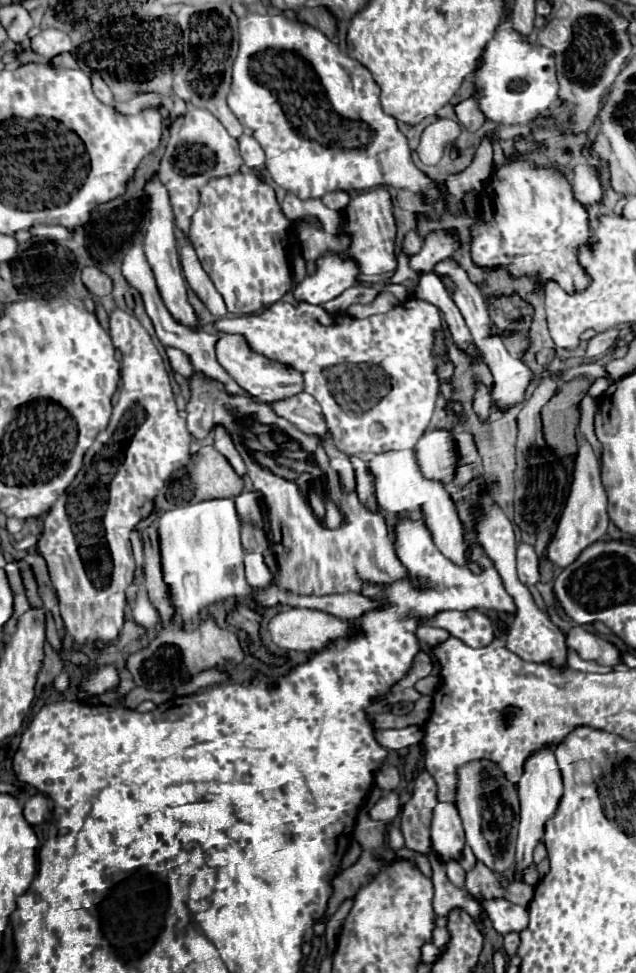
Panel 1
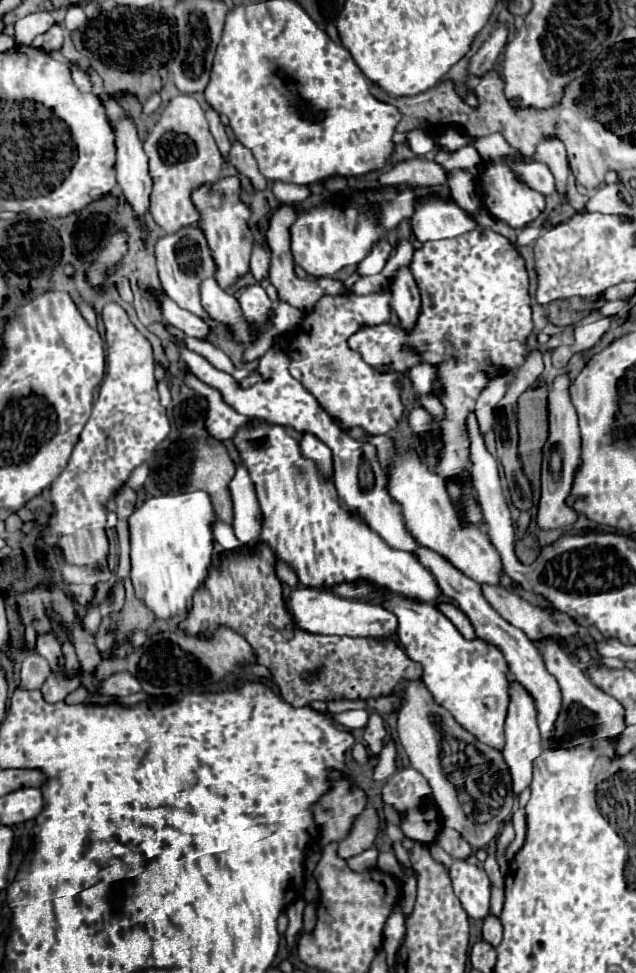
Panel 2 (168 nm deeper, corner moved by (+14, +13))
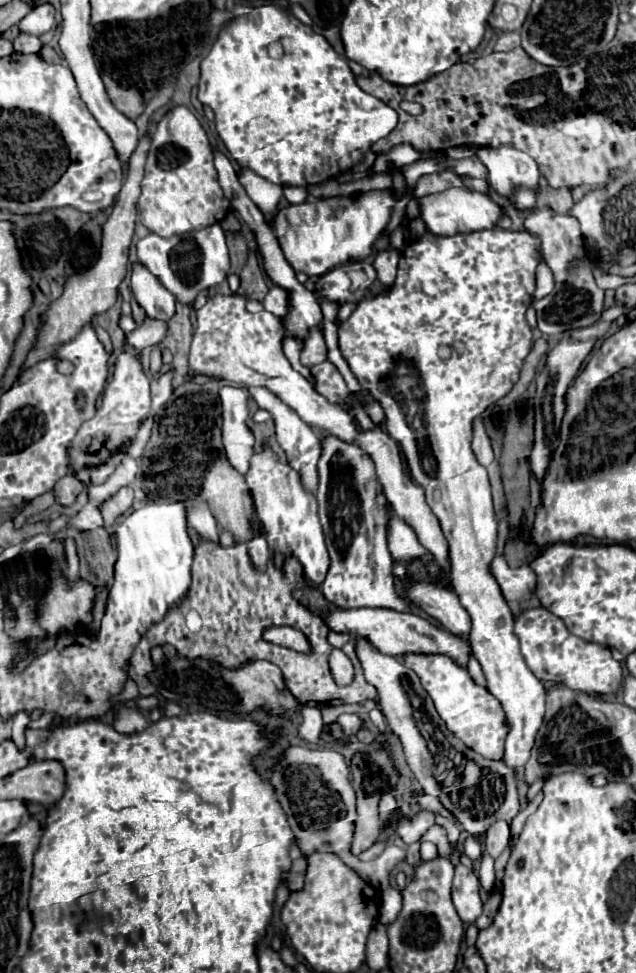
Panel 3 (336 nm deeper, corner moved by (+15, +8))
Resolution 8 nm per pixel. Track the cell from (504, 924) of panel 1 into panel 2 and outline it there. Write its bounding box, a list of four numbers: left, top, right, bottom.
[429,843,491,919]

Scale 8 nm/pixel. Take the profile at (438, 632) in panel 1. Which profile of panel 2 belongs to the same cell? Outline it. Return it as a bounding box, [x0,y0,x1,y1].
[287,589,397,637]

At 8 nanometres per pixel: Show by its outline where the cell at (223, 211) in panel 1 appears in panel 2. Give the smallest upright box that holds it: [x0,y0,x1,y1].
[191,177,253,289]

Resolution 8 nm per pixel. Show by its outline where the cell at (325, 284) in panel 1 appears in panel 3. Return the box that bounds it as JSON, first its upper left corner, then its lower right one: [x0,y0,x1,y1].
[274,190,394,276]

